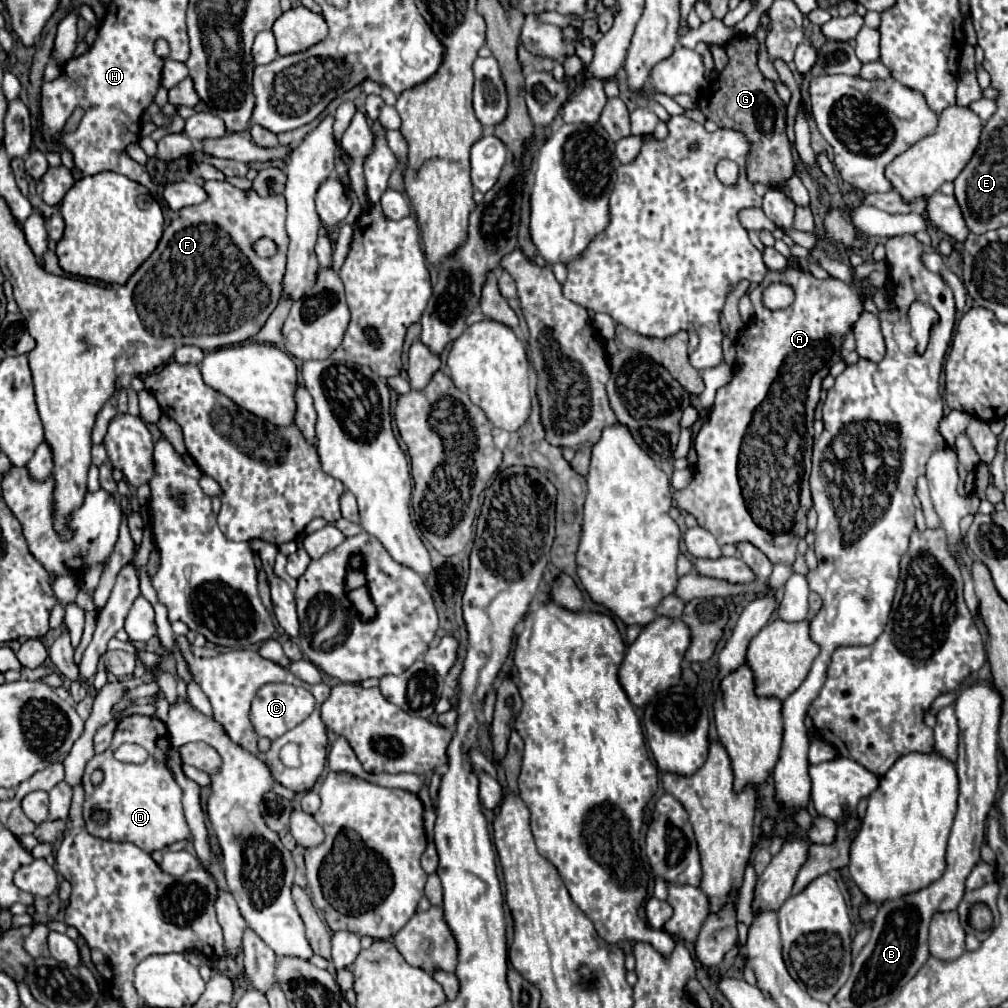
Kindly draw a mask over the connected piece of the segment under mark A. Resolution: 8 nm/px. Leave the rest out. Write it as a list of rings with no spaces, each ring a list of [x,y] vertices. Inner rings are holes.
[[[791,264],[783,272],[767,270],[767,276],[763,278],[761,284],[757,284],[749,292],[749,298],[755,308],[755,316],[753,316],[755,320],[751,320],[735,338],[737,358],[735,358],[733,378],[729,380],[729,384],[717,390],[715,404],[707,416],[707,422],[693,438],[693,448],[697,452],[695,476],[687,488],[675,492],[675,500],[677,500],[677,506],[693,514],[699,526],[709,530],[719,544],[751,542],[771,560],[771,564],[791,566],[795,562],[797,542],[807,534],[807,514],[813,506],[811,490],[809,490],[809,474],[811,474],[811,448],[813,448],[813,436],[815,436],[813,414],[819,404],[821,380],[829,374],[831,364],[841,360],[841,344],[845,340],[845,334],[853,328],[857,318],[861,316],[863,302],[849,284],[833,276],[819,280],[811,272],[803,272],[801,268],[795,268]],[[769,282],[787,282],[795,288],[795,300],[789,308],[773,312],[761,304],[761,290]]]

